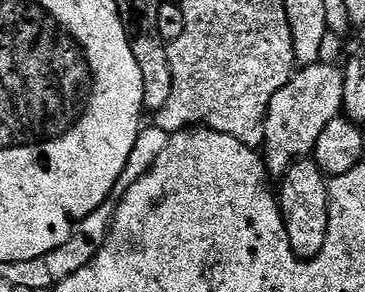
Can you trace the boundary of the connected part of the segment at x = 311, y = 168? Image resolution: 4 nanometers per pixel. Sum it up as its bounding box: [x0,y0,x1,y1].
[278,158,329,260]

